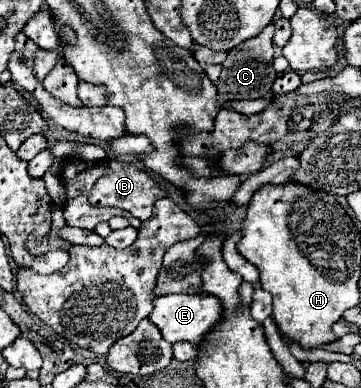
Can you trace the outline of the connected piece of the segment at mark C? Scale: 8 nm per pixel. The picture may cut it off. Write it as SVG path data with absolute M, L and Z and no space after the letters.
M274 23L266 25L264 31L244 43L240 43L240 47L234 47L232 51L228 51L226 61L222 63L222 75L216 83L218 93L228 99L228 101L240 101L240 99L258 99L270 93L272 83L276 79L276 71L272 67L272 59L274 59L274 45L272 45L272 37L274 37Z

